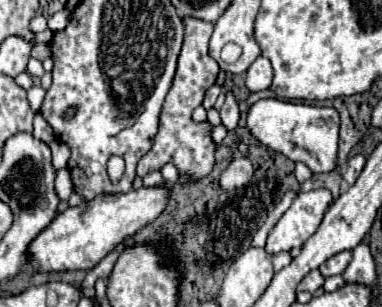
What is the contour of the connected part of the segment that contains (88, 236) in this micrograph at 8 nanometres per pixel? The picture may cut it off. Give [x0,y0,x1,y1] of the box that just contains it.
[29,184,169,272]

